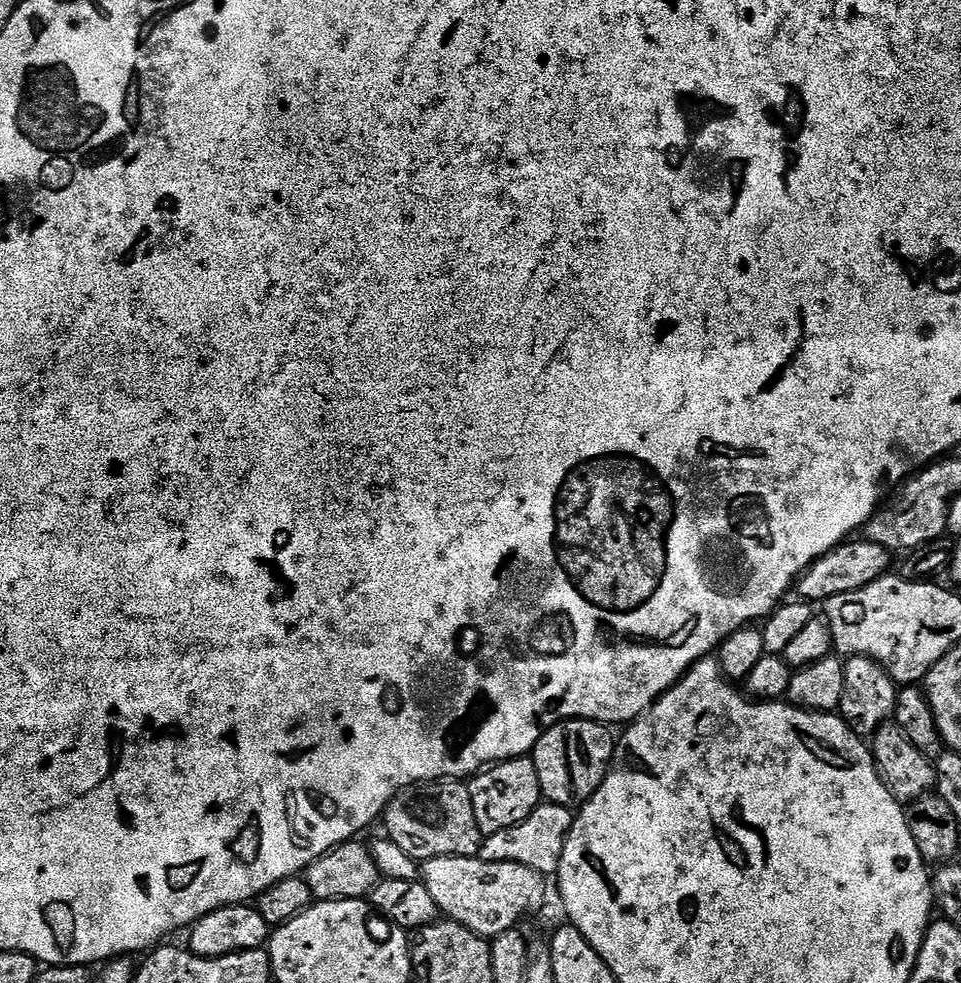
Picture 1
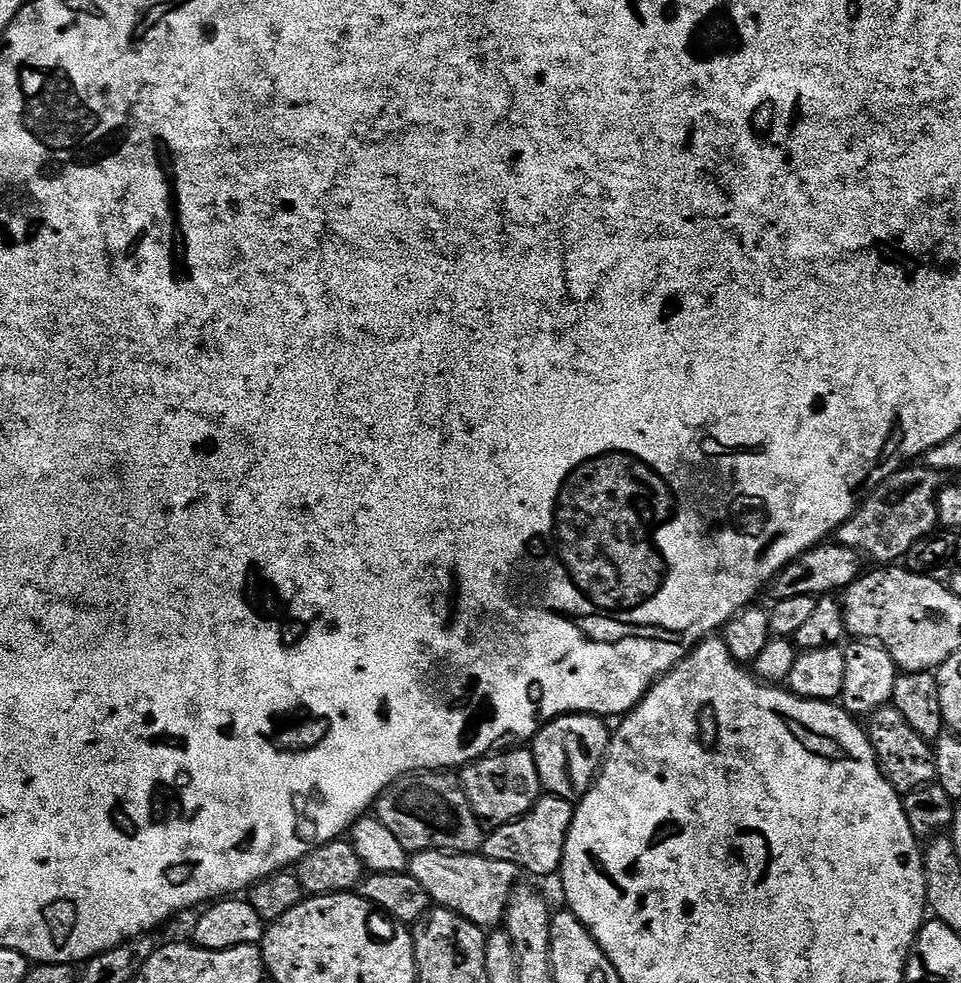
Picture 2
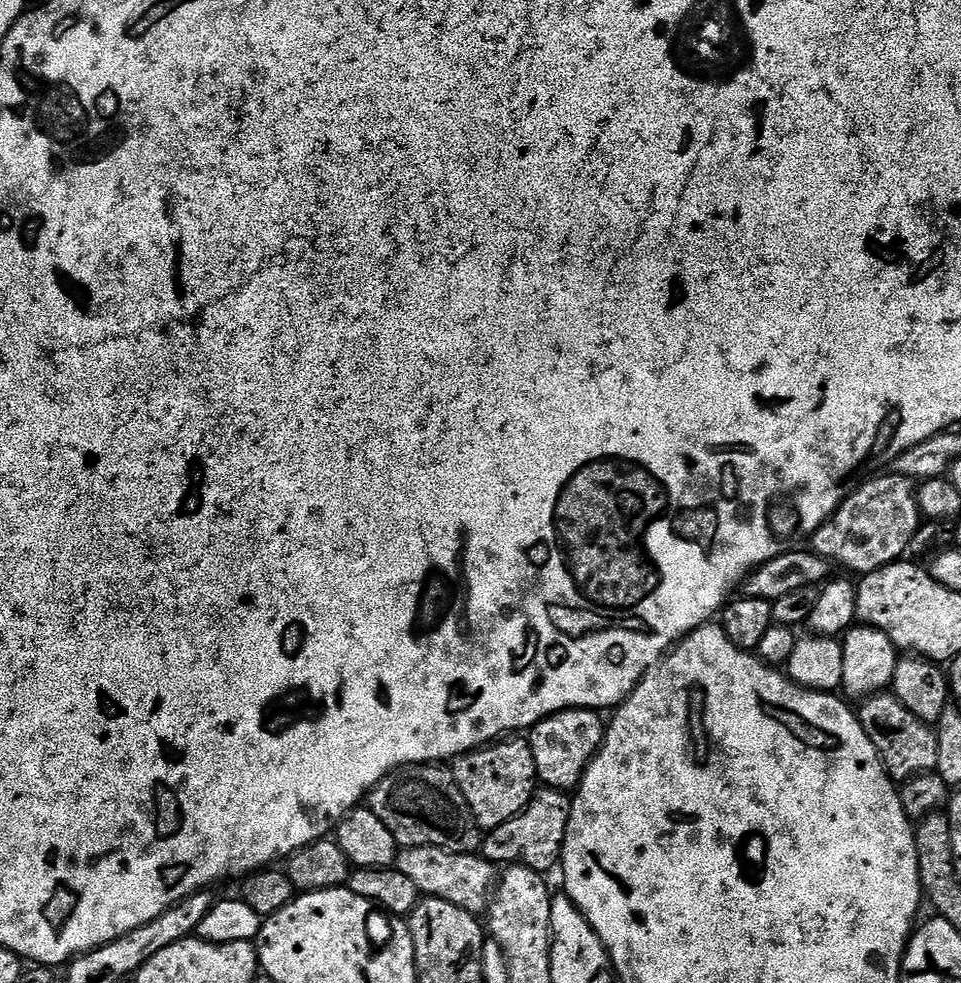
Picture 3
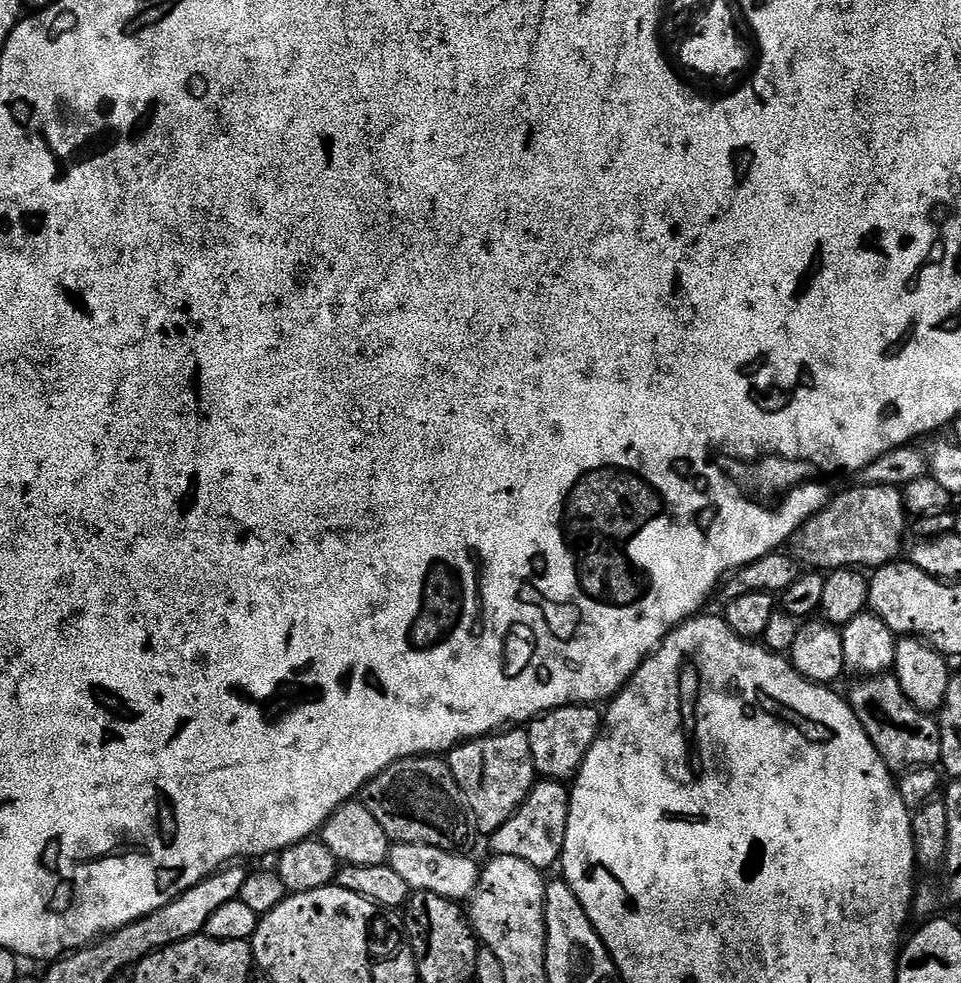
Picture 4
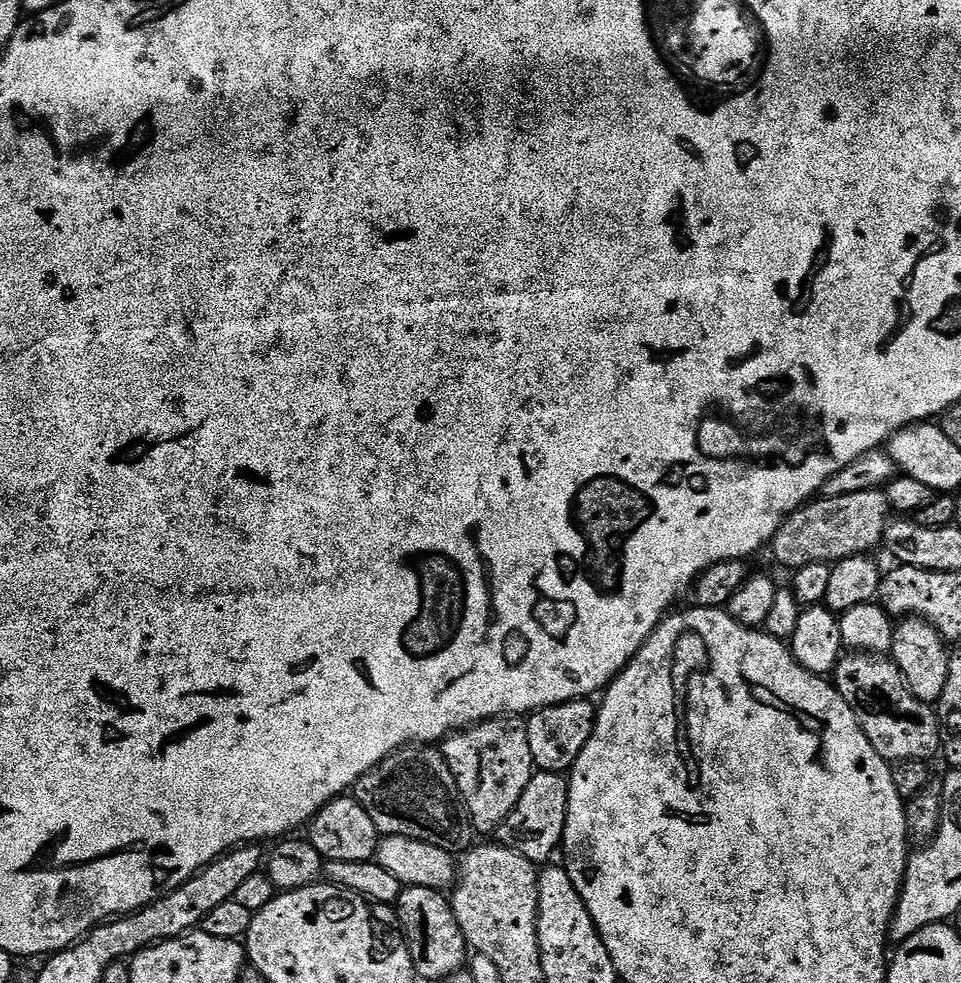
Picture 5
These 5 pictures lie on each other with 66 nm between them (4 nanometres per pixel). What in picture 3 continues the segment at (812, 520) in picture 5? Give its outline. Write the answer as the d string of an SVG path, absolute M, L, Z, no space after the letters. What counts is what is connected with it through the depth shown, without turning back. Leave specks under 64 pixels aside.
M880 474L877 480L868 480L857 492L852 492L843 497L842 503L836 508L836 513L826 521L817 532L810 537L811 551L816 552L833 565L841 564L852 572L867 574L884 568L888 564L895 564L901 559L900 556L912 547L914 534L920 528L922 517L920 507L916 501L914 481L905 476L895 474Z

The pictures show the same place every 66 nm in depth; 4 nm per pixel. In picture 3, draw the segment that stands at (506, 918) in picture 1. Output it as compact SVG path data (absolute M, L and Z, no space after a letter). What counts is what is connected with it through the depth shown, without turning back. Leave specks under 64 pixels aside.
M406 848L399 853L398 867L424 896L437 896L477 914L487 913L498 883L497 865L480 854L459 856L441 848Z

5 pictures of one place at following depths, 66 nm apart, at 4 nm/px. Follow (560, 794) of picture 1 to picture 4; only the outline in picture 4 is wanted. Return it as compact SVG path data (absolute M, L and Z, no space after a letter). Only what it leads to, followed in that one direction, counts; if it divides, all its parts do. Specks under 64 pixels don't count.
M570 704L566 708L555 708L553 712L543 713L527 725L530 754L534 754L534 766L543 779L568 782L575 777L600 732L602 716L596 711L592 706Z

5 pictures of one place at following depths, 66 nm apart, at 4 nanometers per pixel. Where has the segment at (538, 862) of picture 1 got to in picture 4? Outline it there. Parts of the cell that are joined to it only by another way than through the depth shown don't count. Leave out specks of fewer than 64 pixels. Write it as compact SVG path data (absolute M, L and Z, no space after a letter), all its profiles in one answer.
M537 779L528 797L514 810L510 819L502 825L490 838L492 856L509 856L522 858L522 862L530 862L530 866L541 870L556 868L560 856L564 853L566 842L566 822L570 818L569 785L559 780Z

